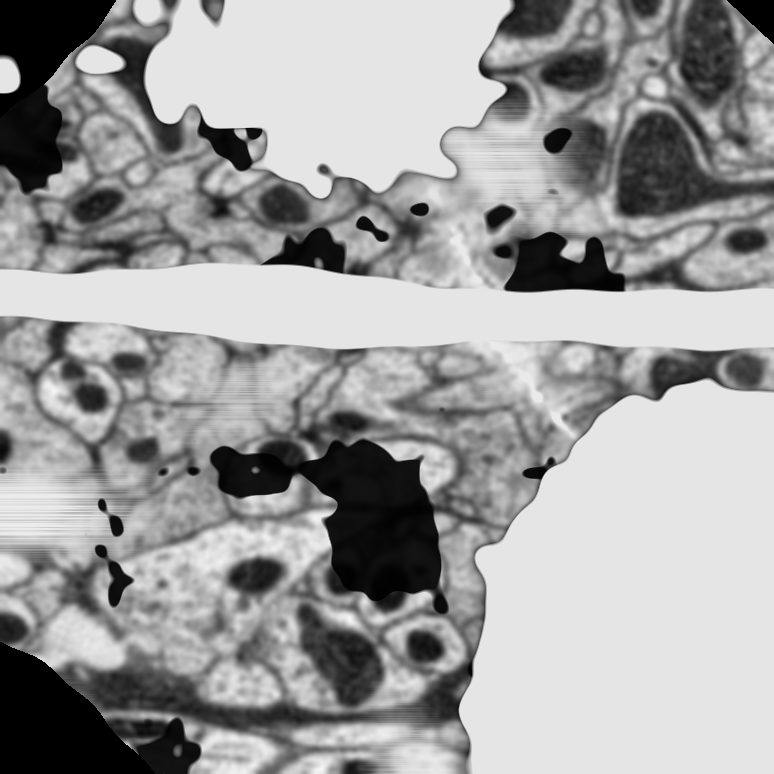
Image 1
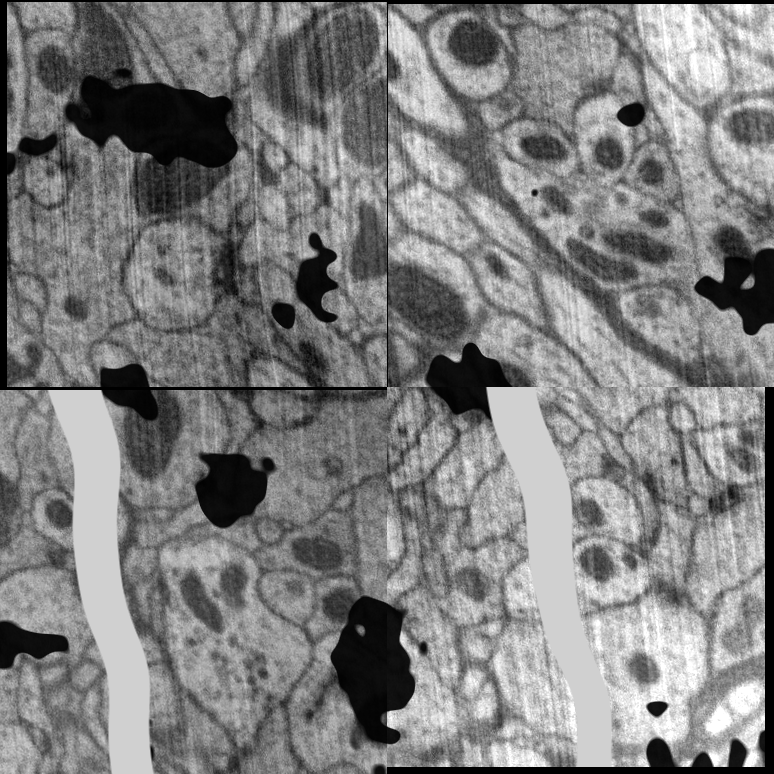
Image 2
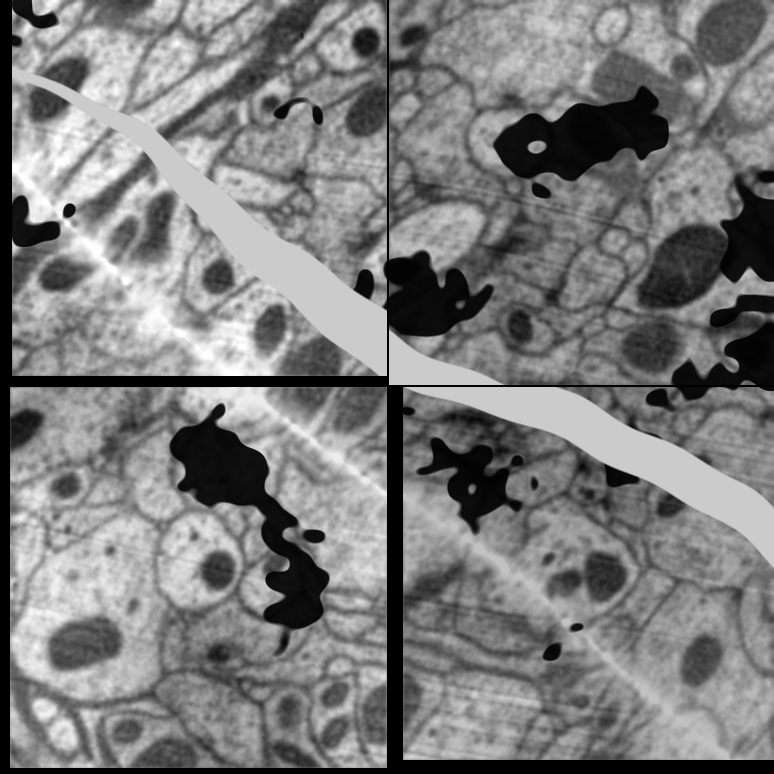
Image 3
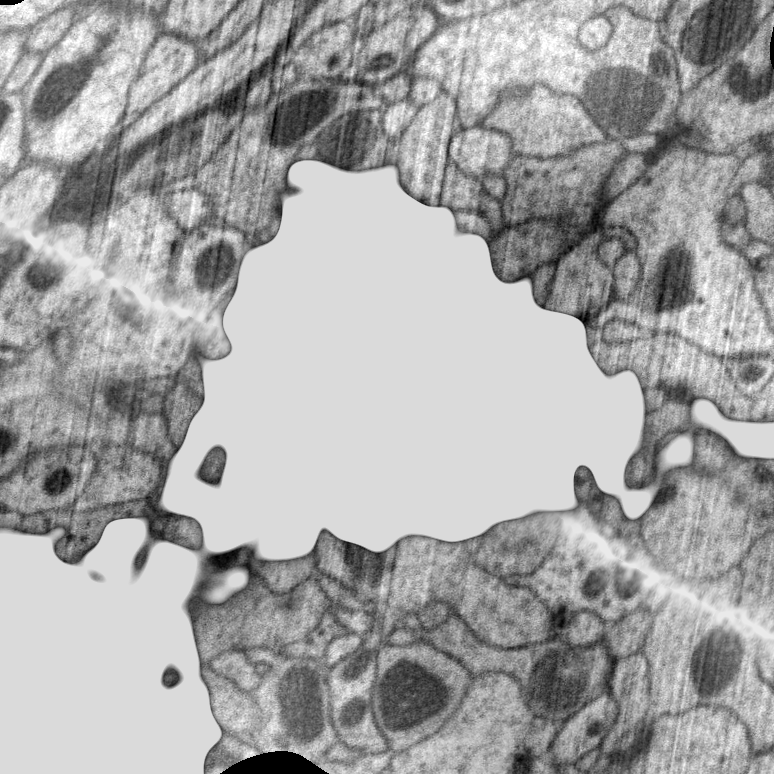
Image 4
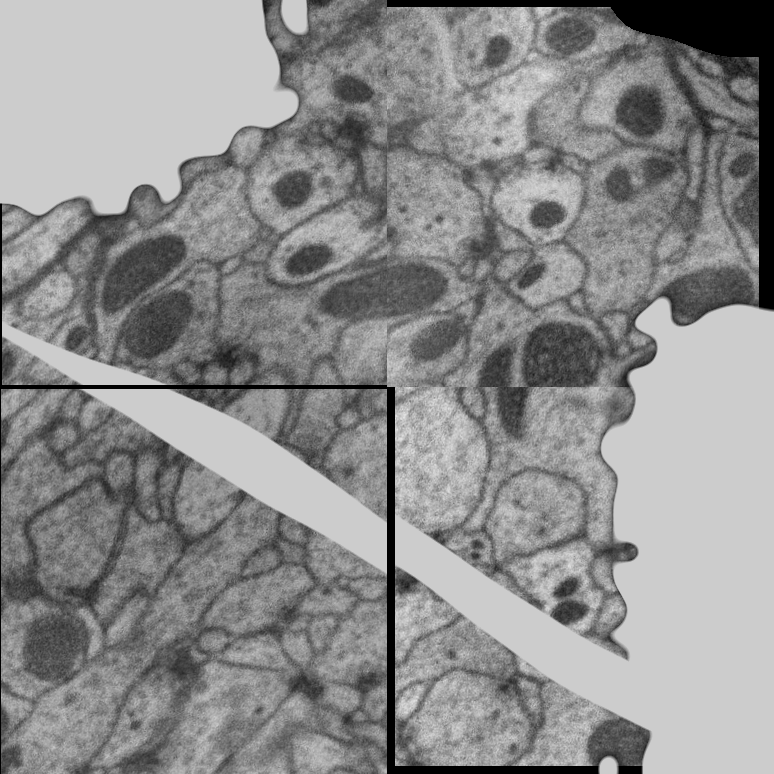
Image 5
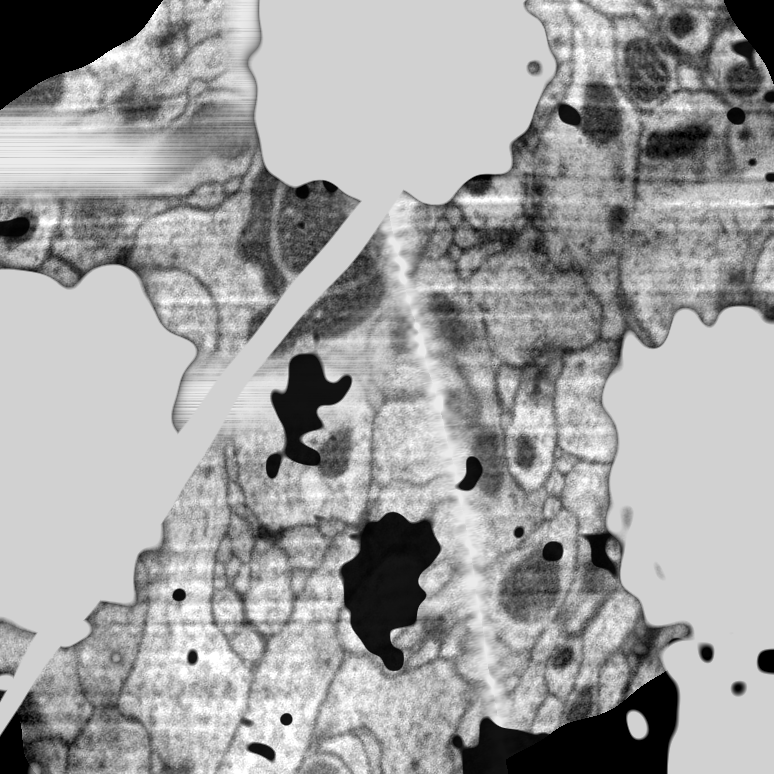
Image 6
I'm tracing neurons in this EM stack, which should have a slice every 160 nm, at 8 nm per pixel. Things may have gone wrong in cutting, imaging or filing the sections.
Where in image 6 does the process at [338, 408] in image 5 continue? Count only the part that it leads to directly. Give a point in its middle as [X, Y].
[400, 505]

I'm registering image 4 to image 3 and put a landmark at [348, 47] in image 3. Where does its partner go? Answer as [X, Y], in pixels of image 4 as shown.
[319, 76]

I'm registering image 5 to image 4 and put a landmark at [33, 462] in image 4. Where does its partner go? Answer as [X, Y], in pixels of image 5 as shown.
[483, 29]

